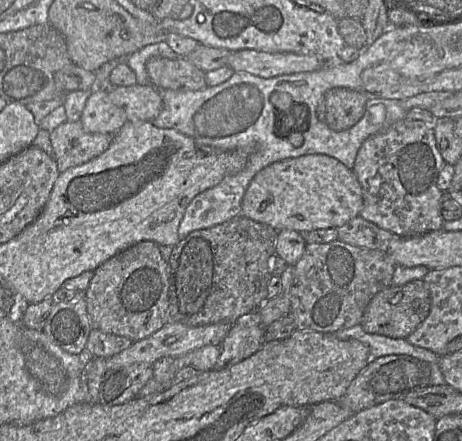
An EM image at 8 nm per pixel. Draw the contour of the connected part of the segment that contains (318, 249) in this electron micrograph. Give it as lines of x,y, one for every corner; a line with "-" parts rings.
339,239
329,243
306,244
305,251
294,265
294,277
290,289
291,314
297,329
322,333
335,333
360,324
371,299
392,285
395,263
379,250
357,247

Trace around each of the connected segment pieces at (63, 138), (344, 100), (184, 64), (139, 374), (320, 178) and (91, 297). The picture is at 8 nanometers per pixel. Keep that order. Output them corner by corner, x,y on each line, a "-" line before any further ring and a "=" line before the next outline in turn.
80,120
66,121
50,132
54,159
60,173
81,165
102,154
114,135
89,133
=
333,88
324,94
328,127
344,131
358,123
365,113
367,98
346,88
=
152,57
146,70
151,86
157,89
198,91
207,87
205,72
186,58
=
134,364
107,370
102,377
98,403
120,405
137,397
140,389
153,377
150,364
=
324,154
304,155
274,162
260,170
242,199
241,214
277,231
307,232
338,228
363,208
363,189
353,169
=
139,242
95,269
85,299
92,329
134,342
146,339
168,322
169,264
155,242

